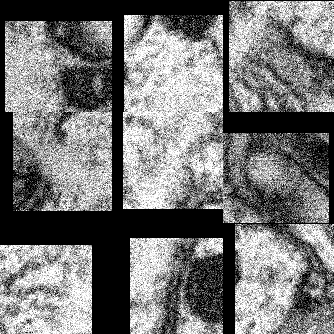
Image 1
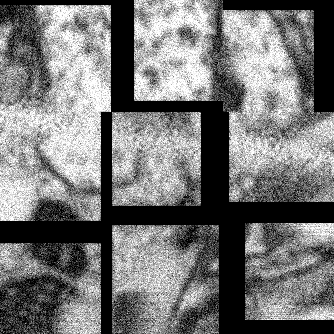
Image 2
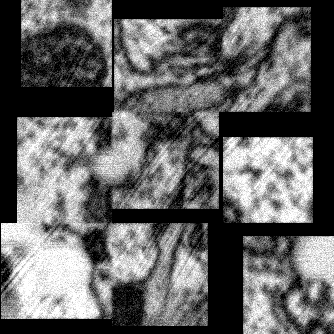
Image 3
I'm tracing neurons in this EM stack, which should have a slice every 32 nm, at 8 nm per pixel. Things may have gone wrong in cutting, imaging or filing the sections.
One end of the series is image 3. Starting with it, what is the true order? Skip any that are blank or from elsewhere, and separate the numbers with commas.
3, 2, 1

